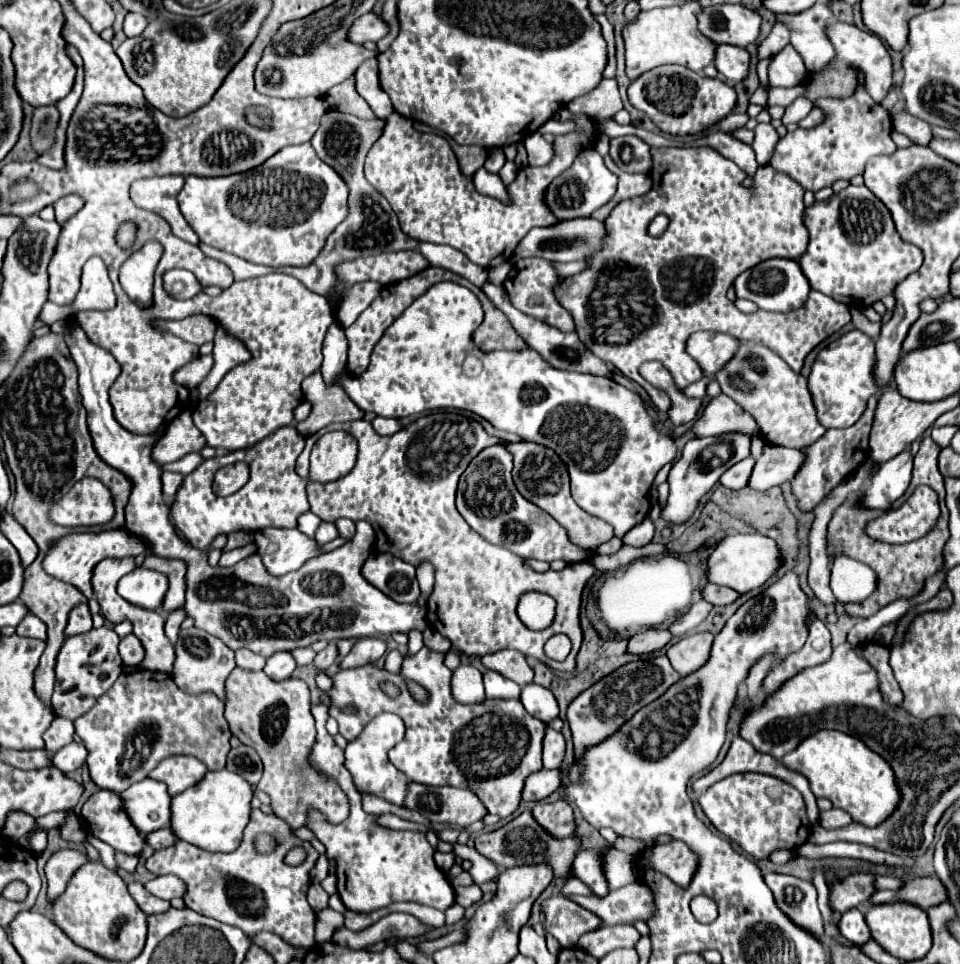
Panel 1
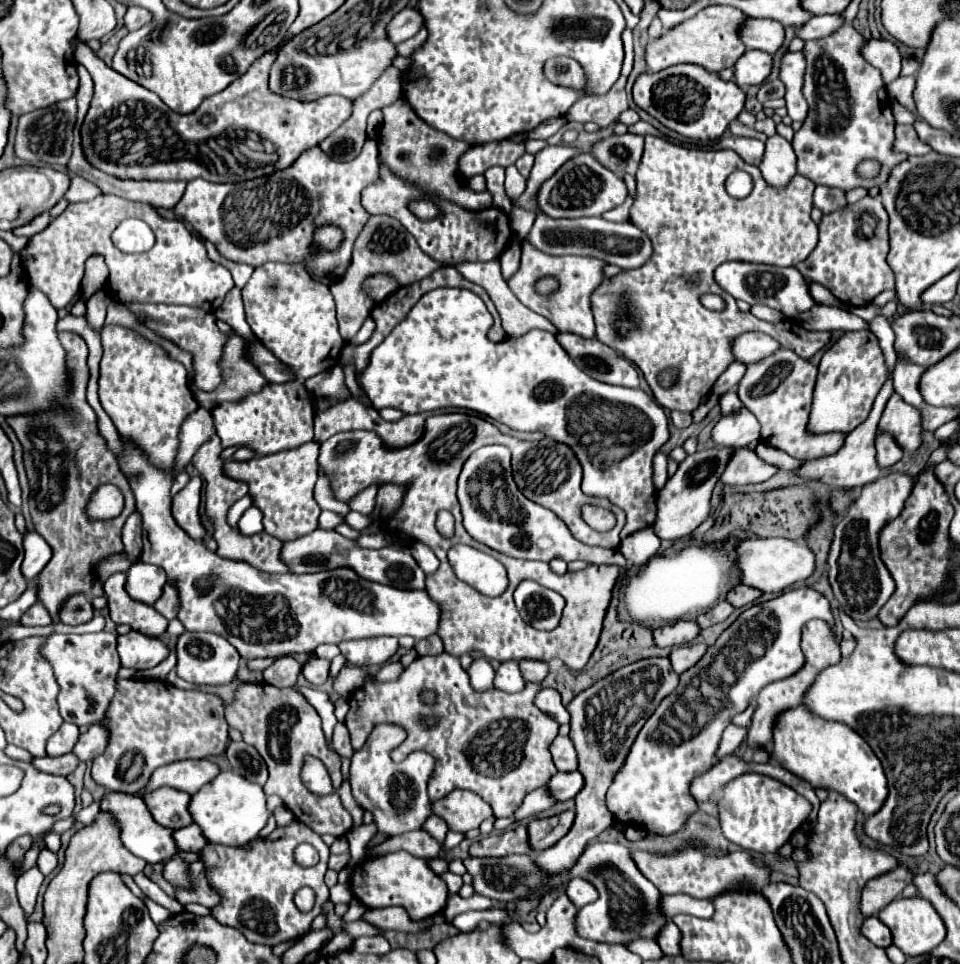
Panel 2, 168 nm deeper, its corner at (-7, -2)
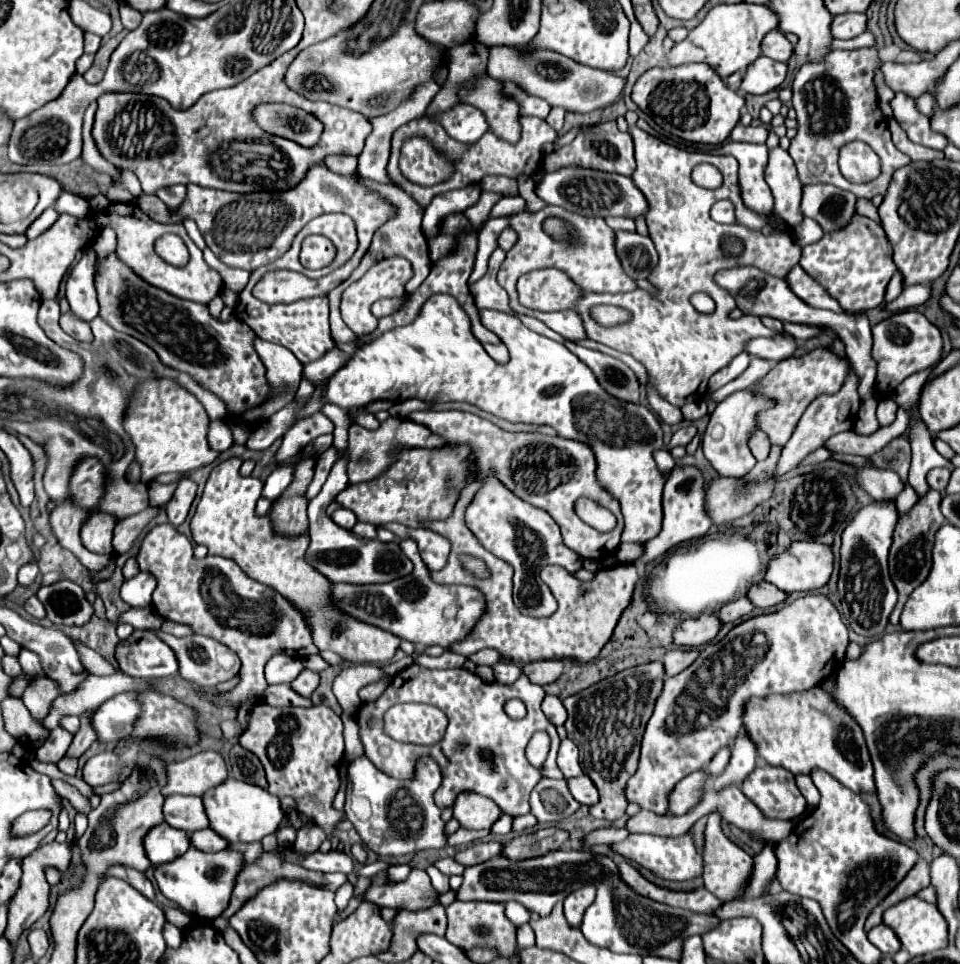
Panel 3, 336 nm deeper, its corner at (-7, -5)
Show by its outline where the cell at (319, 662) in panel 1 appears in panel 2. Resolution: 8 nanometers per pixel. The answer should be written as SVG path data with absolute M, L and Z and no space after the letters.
M311 658L305 666L303 666L303 676L315 684L315 686L321 686L327 676L329 676L329 660L323 660L323 658Z

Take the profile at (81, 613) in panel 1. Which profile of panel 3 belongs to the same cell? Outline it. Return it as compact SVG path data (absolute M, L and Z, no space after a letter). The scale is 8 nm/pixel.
M69 579L43 585L37 591L37 597L53 625L85 625L93 615L93 607L85 599L85 591Z

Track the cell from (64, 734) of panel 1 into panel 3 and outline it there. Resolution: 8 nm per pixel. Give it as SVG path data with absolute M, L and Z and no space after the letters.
M57 727L49 733L49 737L43 741L43 745L37 749L37 761L43 763L57 763L69 749L73 741L73 735L67 733L65 729Z

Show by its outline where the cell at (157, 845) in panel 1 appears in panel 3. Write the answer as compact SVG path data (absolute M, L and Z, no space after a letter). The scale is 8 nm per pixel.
M201 829L195 831L191 835L191 843L195 849L201 849L205 853L215 853L215 851L223 851L229 847L229 841L225 837L221 837L219 833L215 833L213 829Z

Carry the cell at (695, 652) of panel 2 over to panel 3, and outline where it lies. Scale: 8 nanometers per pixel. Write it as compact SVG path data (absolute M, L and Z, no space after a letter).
M669 649L663 657L663 667L665 667L665 673L671 677L671 675L677 675L681 673L683 669L687 669L695 659L697 659L697 651L695 649L689 649L689 651L679 651L679 649Z

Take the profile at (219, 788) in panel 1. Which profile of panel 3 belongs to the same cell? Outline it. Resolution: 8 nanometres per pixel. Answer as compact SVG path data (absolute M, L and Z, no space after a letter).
M229 777L217 789L205 793L203 797L205 811L211 823L211 829L221 833L229 843L255 843L261 841L265 835L273 833L279 823L285 819L285 813L281 809L279 797L271 795L267 789L259 785L249 785L245 781L237 781Z

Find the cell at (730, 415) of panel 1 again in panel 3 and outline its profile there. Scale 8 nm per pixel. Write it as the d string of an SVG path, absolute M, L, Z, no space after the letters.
M757 429L757 431L753 433L751 441L749 441L749 449L753 451L753 457L755 457L757 461L767 459L767 455L769 455L769 447L771 447L769 437L767 437L761 429Z

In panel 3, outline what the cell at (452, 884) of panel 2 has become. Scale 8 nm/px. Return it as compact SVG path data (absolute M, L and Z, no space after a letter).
M429 867L427 869L427 875L431 877L431 885L433 885L433 889L437 891L437 893L447 893L449 891L449 877L447 875L443 875L441 871L437 871L437 867Z

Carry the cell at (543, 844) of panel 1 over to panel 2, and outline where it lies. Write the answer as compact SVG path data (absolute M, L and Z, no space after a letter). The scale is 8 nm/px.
M521 824L499 836L481 838L481 840L473 842L473 846L469 848L469 854L471 856L493 856L493 858L511 856L511 854L527 854L529 856L529 854L533 854L533 848L529 844L527 826Z

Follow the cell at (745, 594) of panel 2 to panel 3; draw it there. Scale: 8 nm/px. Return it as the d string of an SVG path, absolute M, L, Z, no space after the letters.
M767 581L763 583L757 583L749 589L747 597L753 601L755 607L761 607L761 609L767 609L767 607L775 607L779 603L783 603L787 599L787 593L777 589L775 585L769 585Z

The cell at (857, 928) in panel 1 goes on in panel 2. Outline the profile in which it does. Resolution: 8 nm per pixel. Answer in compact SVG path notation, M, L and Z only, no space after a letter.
M875 916L873 918L865 918L865 922L861 926L861 932L875 946L885 948L885 946L891 944L891 930L881 920L877 920Z

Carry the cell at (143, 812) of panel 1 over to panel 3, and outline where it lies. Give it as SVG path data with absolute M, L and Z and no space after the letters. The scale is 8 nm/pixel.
M177 795L167 797L163 805L163 815L171 827L189 833L209 827L209 819L201 797L177 797Z

